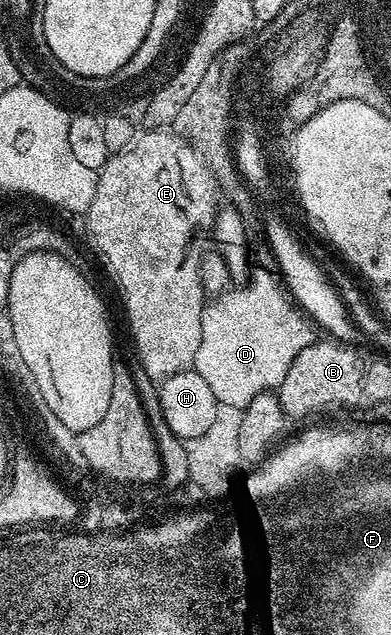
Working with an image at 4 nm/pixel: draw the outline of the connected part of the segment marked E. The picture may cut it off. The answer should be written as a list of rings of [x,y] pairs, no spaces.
[[[146,130],[144,132],[146,133],[142,137],[139,135],[133,142],[125,145],[122,151],[113,153],[101,171],[98,172],[96,194],[92,200],[92,206],[84,214],[84,220],[86,220],[86,232],[90,235],[90,244],[94,247],[99,262],[106,267],[107,274],[114,279],[114,284],[118,287],[119,294],[122,295],[122,304],[126,307],[126,320],[130,323],[130,336],[134,339],[135,350],[138,351],[137,363],[155,382],[161,382],[172,374],[187,371],[194,363],[196,350],[200,350],[200,322],[204,307],[200,266],[203,253],[207,251],[208,241],[214,231],[214,217],[220,211],[220,203],[218,204],[218,194],[214,190],[216,180],[206,179],[204,174],[196,169],[194,155],[186,148],[186,141],[182,141],[171,130]]]

